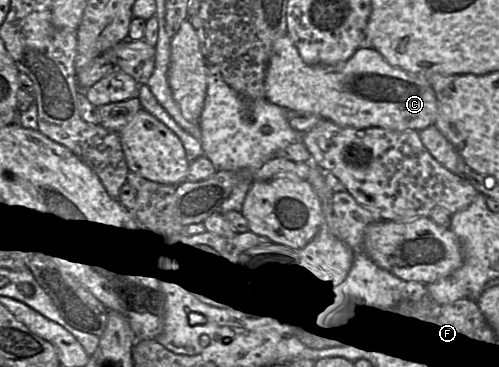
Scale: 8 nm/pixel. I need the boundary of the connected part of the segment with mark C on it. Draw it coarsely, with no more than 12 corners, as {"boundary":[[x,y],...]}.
{"boundary":[[275,41],[265,98],[341,127],[421,131],[436,95],[370,45],[337,65]]}

